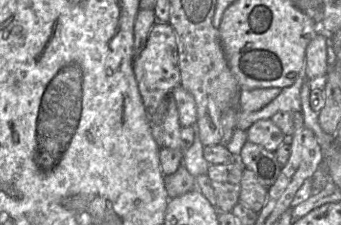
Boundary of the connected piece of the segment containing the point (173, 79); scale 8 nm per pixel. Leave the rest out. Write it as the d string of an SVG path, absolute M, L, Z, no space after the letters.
M156 22L153 25L145 48L134 59L133 69L147 115L153 115L161 102L181 85L178 40L170 23Z

